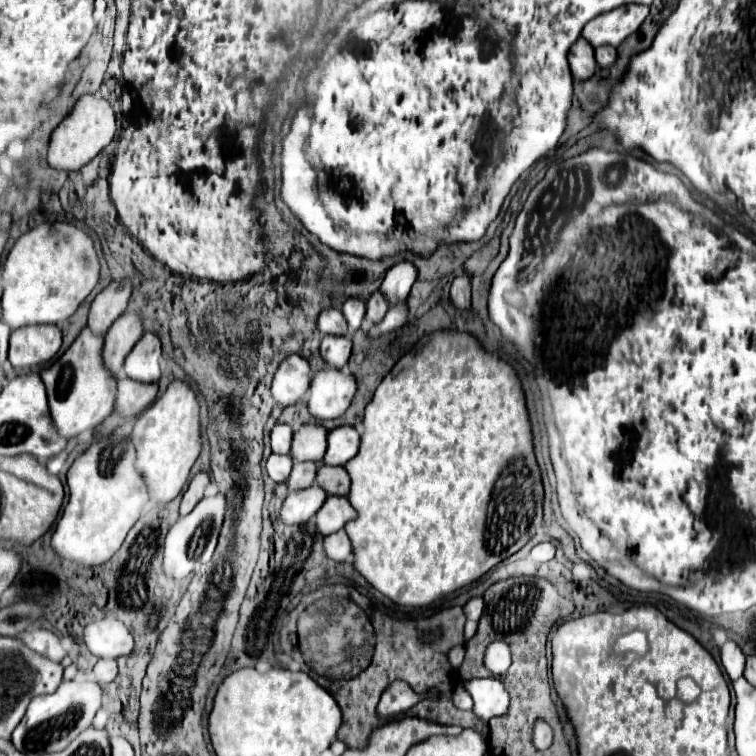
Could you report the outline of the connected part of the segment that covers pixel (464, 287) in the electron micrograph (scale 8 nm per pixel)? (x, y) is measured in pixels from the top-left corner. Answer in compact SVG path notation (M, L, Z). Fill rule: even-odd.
M462 274L452 282L452 306L460 310L470 308L470 276Z

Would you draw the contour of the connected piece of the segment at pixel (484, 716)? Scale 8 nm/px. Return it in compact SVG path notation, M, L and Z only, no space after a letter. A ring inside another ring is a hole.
M484 678L484 680L462 680L464 690L474 700L474 716L482 724L488 724L490 718L506 714L510 708L510 694L498 678Z

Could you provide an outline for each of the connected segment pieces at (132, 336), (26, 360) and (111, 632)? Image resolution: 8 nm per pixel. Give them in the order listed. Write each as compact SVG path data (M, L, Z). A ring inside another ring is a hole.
M124 312L106 332L104 348L102 348L102 362L110 370L110 374L118 376L124 364L124 358L132 350L132 346L142 336L142 324L138 314Z
M38 324L24 326L10 334L8 360L16 370L32 368L48 362L62 346L62 334L58 326Z
M112 616L90 622L84 628L84 642L98 658L120 658L132 652L132 636L122 622Z

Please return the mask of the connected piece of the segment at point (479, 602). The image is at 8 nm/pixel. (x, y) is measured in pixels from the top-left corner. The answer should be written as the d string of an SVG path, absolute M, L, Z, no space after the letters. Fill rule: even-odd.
M472 598L472 600L464 606L466 618L468 618L468 620L474 620L474 622L480 620L482 610L484 610L484 600L482 600L482 598Z

